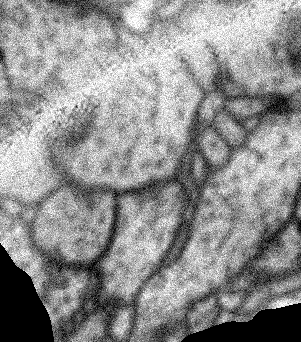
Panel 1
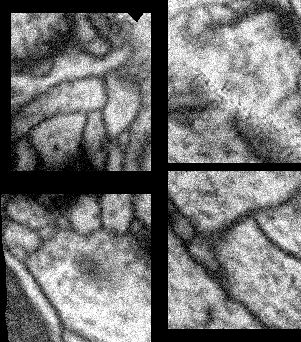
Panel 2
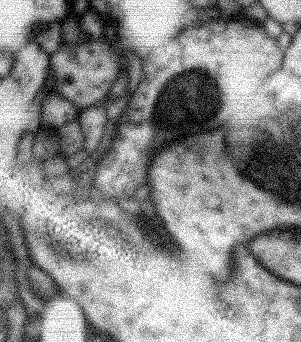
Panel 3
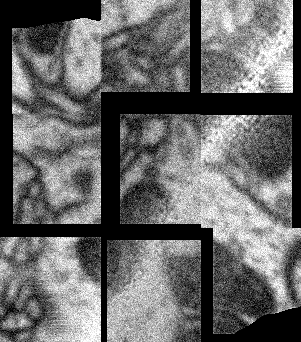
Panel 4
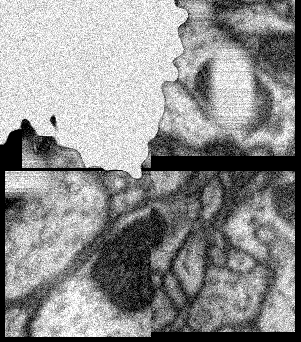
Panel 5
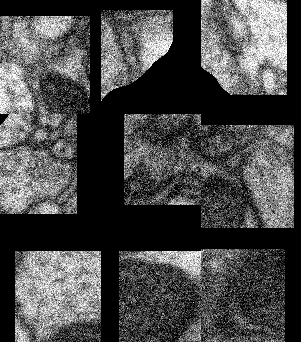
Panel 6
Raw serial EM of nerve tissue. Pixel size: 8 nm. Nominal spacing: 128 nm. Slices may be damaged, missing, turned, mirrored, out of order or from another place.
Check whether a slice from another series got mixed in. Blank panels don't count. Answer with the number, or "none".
none

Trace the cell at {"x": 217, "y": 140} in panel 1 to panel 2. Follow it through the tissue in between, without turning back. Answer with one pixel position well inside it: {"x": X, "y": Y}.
{"x": 232, "y": 76}

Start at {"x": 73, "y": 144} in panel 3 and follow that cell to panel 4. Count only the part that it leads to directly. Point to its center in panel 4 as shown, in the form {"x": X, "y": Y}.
{"x": 153, "y": 132}

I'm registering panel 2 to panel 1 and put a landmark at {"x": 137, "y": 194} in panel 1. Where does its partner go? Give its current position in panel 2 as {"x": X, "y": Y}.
{"x": 224, "y": 214}

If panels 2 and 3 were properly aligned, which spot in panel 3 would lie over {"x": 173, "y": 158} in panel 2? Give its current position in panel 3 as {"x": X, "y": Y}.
{"x": 158, "y": 166}

